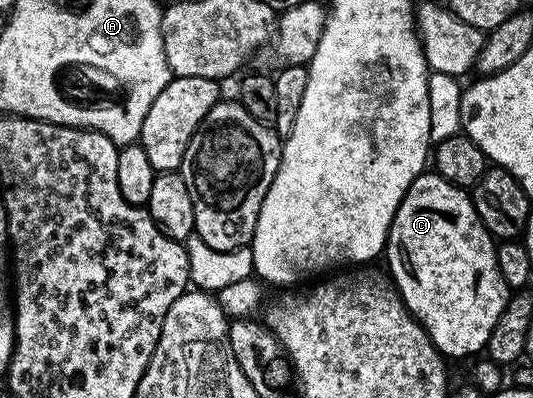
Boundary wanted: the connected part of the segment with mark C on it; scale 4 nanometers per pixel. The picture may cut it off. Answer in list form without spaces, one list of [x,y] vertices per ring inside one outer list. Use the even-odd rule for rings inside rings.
[[[426,170],[411,182],[399,210],[389,227],[389,243],[387,245],[387,257],[389,256],[389,272],[392,283],[395,285],[401,301],[405,304],[405,309],[425,327],[425,333],[431,338],[431,342],[441,352],[442,356],[452,358],[452,356],[473,356],[477,351],[484,349],[491,338],[491,330],[495,330],[495,322],[499,322],[499,314],[503,314],[507,299],[507,289],[505,279],[499,274],[497,265],[497,250],[494,237],[490,236],[488,230],[483,226],[479,214],[473,205],[473,197],[464,188],[457,188],[451,182],[447,182],[442,176],[438,176],[436,171]]]

